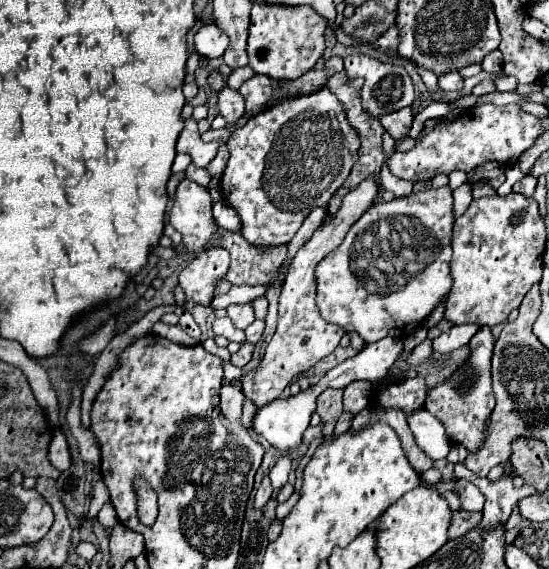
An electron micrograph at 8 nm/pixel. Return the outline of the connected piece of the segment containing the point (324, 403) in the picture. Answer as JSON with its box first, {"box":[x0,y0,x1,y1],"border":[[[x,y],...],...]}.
{"box":[316,389,342,435],"border":[[[324,389],[316,399],[316,413],[324,421],[324,435],[330,435],[342,415],[342,389]]]}

